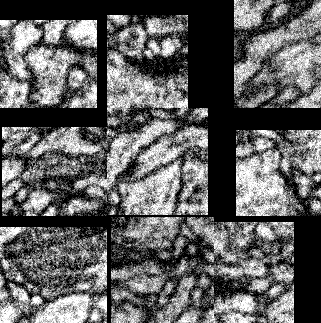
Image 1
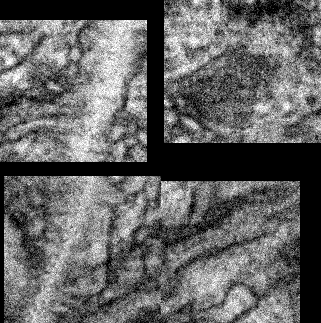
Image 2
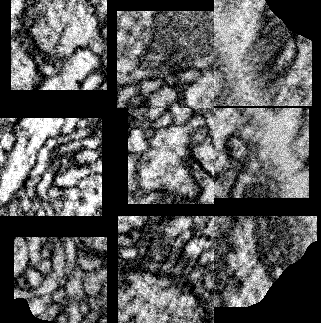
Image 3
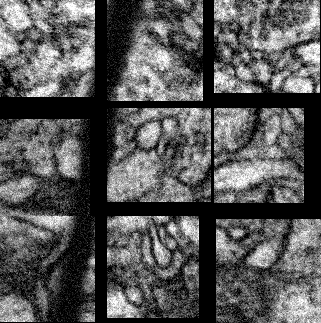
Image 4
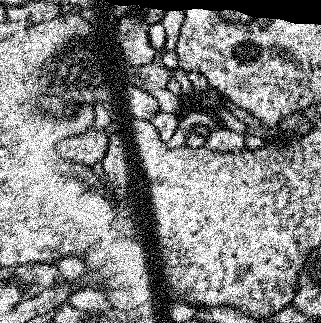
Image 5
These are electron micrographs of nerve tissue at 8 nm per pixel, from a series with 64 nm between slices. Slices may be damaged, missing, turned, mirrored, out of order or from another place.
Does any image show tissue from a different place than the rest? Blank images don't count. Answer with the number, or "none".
5

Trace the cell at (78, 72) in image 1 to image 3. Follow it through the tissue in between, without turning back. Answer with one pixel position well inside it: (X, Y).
(236, 148)

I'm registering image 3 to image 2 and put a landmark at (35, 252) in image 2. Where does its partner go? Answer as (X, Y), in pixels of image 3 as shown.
(170, 273)

